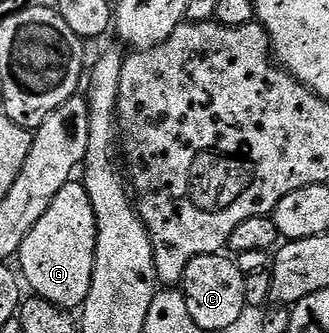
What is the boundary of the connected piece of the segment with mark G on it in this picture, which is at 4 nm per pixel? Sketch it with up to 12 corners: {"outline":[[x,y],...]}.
{"outline":[[70,182],[21,242],[38,299],[79,310],[93,282],[97,214]]}

